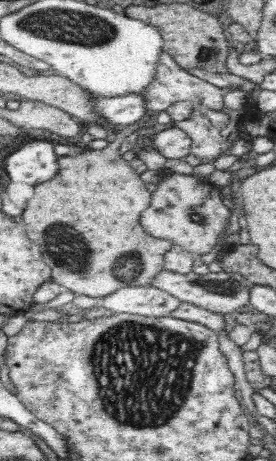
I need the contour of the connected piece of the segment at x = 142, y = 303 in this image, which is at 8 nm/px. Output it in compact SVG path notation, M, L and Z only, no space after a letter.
M152 285L123 287L116 293L102 297L103 307L110 313L133 313L146 317L166 317L183 303L180 298Z

